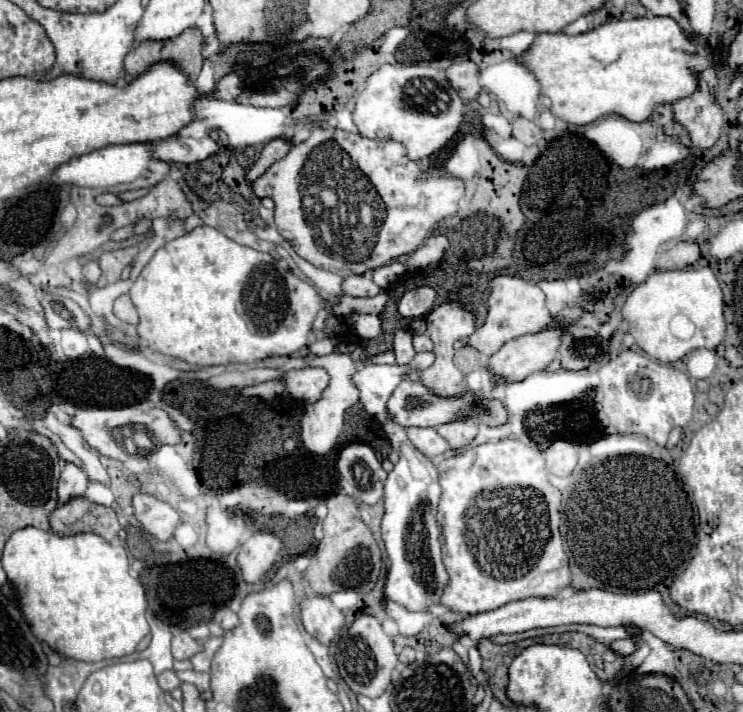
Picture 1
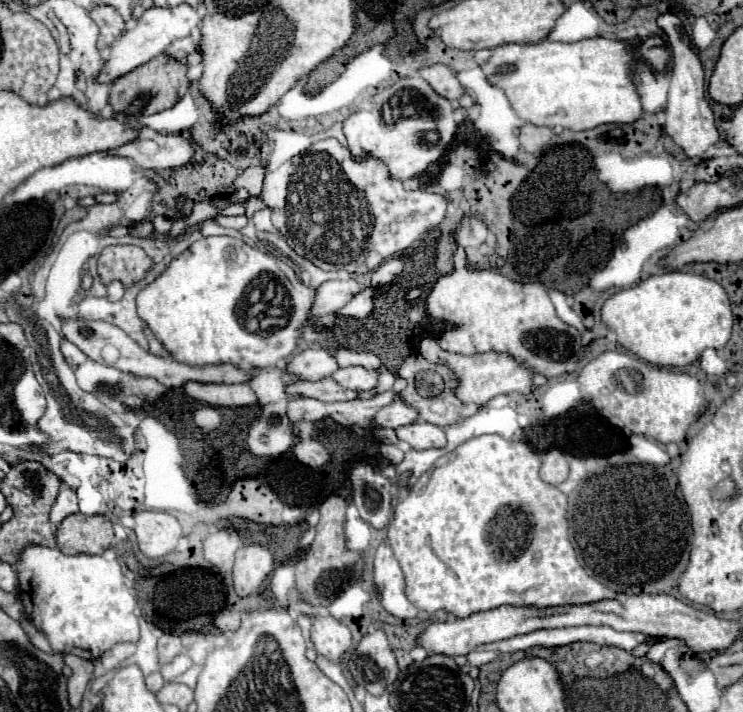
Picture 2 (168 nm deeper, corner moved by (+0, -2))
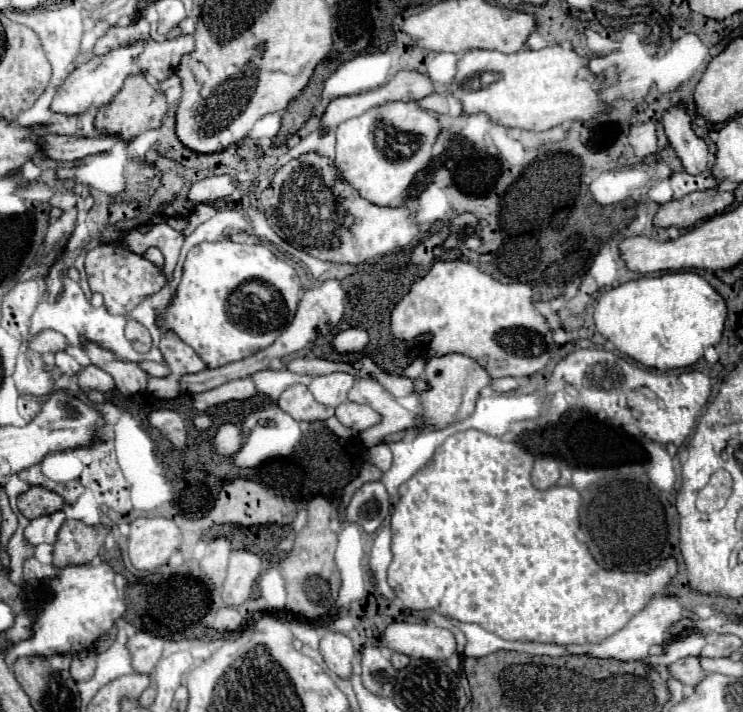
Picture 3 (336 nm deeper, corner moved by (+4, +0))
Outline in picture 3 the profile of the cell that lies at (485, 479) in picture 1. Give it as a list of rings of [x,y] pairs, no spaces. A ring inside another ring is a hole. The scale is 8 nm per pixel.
[[[466,430],[450,436],[434,454],[432,464],[424,466],[420,472],[416,472],[408,482],[404,482],[398,492],[400,500],[394,506],[392,512],[392,554],[394,560],[388,570],[388,582],[394,590],[394,594],[402,600],[402,604],[410,610],[436,610],[438,614],[460,620],[460,622],[474,622],[480,624],[482,628],[494,632],[496,636],[504,640],[520,640],[520,642],[540,642],[540,644],[558,644],[558,646],[568,646],[568,644],[586,644],[586,642],[602,642],[614,632],[622,630],[630,622],[632,616],[642,612],[642,608],[656,596],[664,594],[678,570],[678,562],[674,556],[668,556],[660,560],[656,568],[650,572],[616,572],[604,570],[598,562],[594,562],[594,556],[590,554],[588,546],[576,538],[576,532],[580,530],[580,520],[578,520],[578,508],[582,504],[580,494],[572,488],[560,488],[552,486],[548,490],[538,490],[530,482],[530,472],[532,472],[534,456],[526,452],[522,446],[516,442],[502,442],[500,438],[488,436],[478,430]]]

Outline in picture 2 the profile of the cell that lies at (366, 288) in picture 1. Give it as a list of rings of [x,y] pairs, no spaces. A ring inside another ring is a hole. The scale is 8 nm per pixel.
[[[354,278],[346,280],[328,280],[318,288],[314,306],[312,306],[312,320],[308,322],[310,328],[330,328],[336,320],[336,312],[348,304],[358,292],[362,292],[366,286],[356,282]]]

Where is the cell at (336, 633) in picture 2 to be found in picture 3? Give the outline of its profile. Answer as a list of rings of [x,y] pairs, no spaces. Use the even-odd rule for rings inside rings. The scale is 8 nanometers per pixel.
[[[328,630],[320,640],[320,654],[324,656],[326,666],[340,678],[352,676],[352,660],[354,660],[354,646],[352,640],[344,634]]]

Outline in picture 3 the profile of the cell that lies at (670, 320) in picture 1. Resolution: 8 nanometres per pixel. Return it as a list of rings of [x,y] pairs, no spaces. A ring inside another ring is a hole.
[[[668,272],[626,282],[606,290],[594,308],[596,330],[606,340],[638,364],[660,372],[696,364],[708,346],[720,342],[724,320],[722,296],[694,272]]]

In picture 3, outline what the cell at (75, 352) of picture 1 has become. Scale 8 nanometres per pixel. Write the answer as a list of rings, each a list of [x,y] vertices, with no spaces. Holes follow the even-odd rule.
[[[56,352],[56,368],[60,374],[68,374],[68,376],[78,374],[82,370],[82,366],[72,356],[68,356],[66,352]]]

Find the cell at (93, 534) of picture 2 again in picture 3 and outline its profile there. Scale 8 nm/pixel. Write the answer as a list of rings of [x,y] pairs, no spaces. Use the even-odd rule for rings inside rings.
[[[66,520],[54,542],[54,566],[78,566],[92,562],[106,540],[108,530],[102,526],[86,526],[78,520]]]

